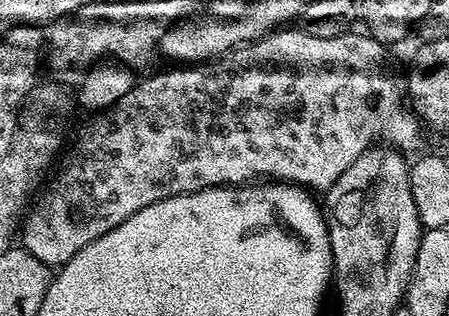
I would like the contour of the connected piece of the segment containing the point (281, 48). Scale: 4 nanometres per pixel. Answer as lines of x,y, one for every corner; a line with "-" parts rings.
277,28
262,38
255,39
247,44
241,44
228,51
227,54
199,64
184,64
179,68
168,68
165,74
156,74
153,78
144,78
135,83
122,100
118,100
111,108
97,113
80,130
76,143
67,147
62,161
59,163
60,171
51,175
50,181
39,191
38,197
31,203
26,217
22,222
22,246
30,251
38,260
42,260
49,268
59,268
74,257
86,244
98,240
98,236
106,236
110,228
118,228
134,212
142,208
150,208
150,204
158,204
158,200
166,200
170,196
202,192
211,186
247,186
259,183
261,180
271,180
276,184
291,184
302,186
309,191
327,192
331,186
348,168
358,160
367,150
373,149
377,144
401,152
412,150
420,142
420,129
422,123
416,116
416,111
410,105
408,96
408,83
405,75
392,70
392,62
388,59
389,47
371,33
356,34
349,32
342,36
310,36
310,32
303,28

